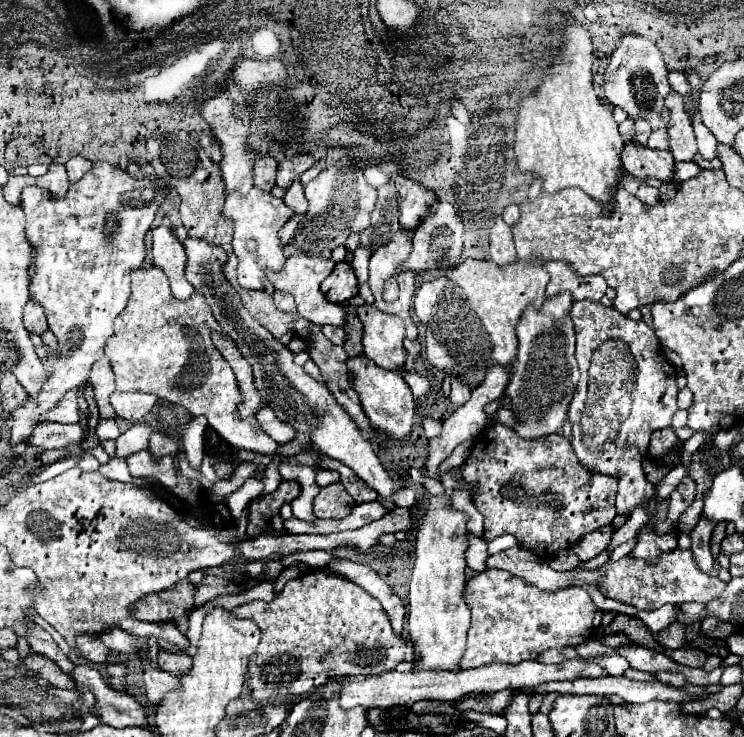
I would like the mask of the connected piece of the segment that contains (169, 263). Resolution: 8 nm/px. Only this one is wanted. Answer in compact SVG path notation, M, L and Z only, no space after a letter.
M160 224L158 228L152 230L152 262L160 266L170 280L172 294L178 296L178 300L186 300L194 292L192 284L184 278L184 264L186 264L186 254L182 242L174 236L172 228L166 224Z

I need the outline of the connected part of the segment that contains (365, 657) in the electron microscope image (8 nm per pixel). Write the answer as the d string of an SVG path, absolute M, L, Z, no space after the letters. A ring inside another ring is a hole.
M312 570L298 576L296 580L290 580L284 586L282 594L276 596L272 602L254 600L250 604L234 608L232 614L256 620L258 628L262 630L262 640L256 652L250 656L246 676L252 698L260 702L280 702L286 694L310 694L328 678L379 675L394 670L400 662L412 664L414 660L414 644L404 636L392 632L390 620L382 604L374 596L370 596L364 588L346 578L324 574L322 570ZM361 651L362 666L354 662Z

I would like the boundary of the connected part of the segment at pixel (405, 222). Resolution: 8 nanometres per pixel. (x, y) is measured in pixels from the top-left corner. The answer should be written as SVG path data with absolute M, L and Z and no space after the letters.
M402 174L396 176L396 190L398 190L400 226L402 228L416 228L420 214L426 212L428 202L436 200L436 194L430 188L426 188L426 186L422 186Z

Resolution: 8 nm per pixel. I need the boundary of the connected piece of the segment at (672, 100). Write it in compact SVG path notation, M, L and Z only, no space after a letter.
M670 90L666 96L666 108L670 110L670 122L668 122L668 142L670 152L676 162L692 162L694 155L698 152L696 137L690 118L684 112L682 96L676 90Z

